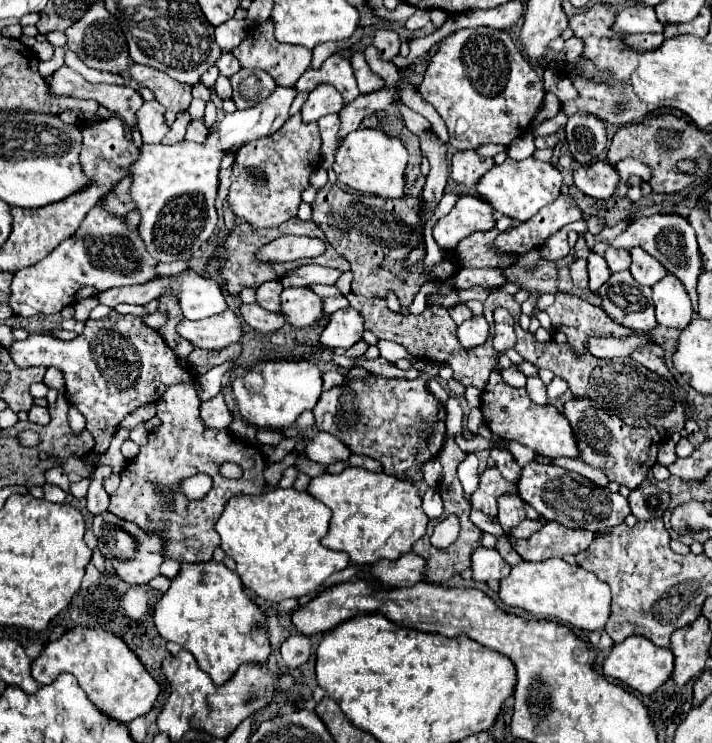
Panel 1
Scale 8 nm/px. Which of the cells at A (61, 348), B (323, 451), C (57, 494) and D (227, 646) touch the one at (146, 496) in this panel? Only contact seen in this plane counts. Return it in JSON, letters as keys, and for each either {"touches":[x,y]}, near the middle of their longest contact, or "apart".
{"A":{"touches":[173,386]},"B":"apart","C":"apart","D":{"touches":[197,562]}}

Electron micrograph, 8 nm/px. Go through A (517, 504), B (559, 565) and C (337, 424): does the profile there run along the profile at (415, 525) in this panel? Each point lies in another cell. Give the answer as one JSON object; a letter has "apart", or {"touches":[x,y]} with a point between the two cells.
{"A":"apart","B":"apart","C":{"touches":[398,477]}}

